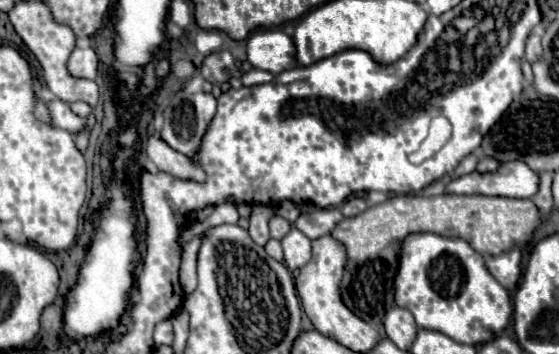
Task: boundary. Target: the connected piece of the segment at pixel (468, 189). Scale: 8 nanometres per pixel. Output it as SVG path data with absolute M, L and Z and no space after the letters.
M506 161L494 173L472 171L450 179L444 193L456 195L500 195L530 199L538 191L538 175L524 161Z

